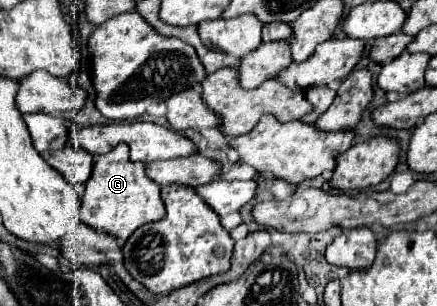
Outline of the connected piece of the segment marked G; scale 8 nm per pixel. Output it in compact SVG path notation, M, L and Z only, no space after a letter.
M125 143L117 145L113 151L95 157L93 173L85 183L85 193L81 199L81 223L89 225L95 231L127 241L129 235L153 221L165 217L165 207L161 201L161 187L145 175L143 163L129 163L129 147Z

